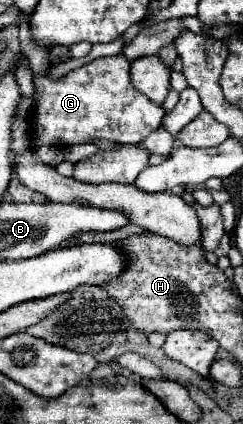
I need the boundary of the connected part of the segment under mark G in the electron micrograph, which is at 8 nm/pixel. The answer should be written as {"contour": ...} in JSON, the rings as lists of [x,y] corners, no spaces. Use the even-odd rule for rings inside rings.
{"contour":[[[119,53],[115,57],[99,57],[71,73],[67,73],[59,81],[49,81],[45,75],[35,77],[35,91],[39,95],[37,113],[31,121],[31,145],[53,145],[53,141],[59,139],[59,145],[75,145],[85,143],[89,139],[109,139],[113,143],[141,143],[157,125],[161,123],[165,111],[163,107],[151,103],[143,93],[139,93],[129,79],[129,67],[131,63]]]}

